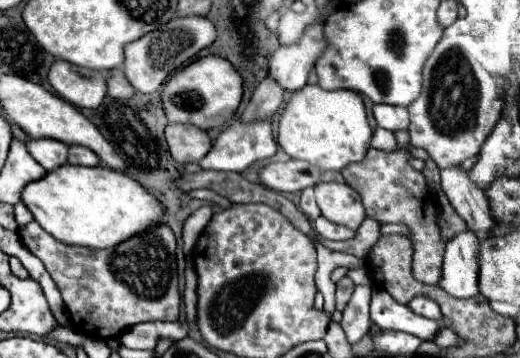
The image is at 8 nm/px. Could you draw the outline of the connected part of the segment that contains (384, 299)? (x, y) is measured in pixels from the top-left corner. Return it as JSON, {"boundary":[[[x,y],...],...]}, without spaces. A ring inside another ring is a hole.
{"boundary":[[[382,288],[372,290],[370,318],[382,330],[400,330],[414,334],[422,340],[432,340],[434,336],[438,336],[440,328],[444,326],[442,320],[426,320],[426,316],[414,314],[408,306],[398,304]]]}

